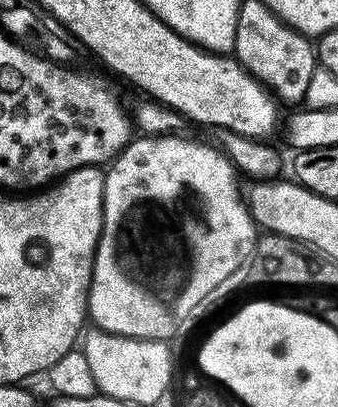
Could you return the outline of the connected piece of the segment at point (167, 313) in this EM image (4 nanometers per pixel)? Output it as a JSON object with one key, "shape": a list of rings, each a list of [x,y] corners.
{"shape":[[[148,135],[138,136],[136,139],[129,142],[126,145],[124,151],[115,158],[115,160],[108,166],[107,172],[105,173],[105,194],[101,200],[101,238],[97,244],[97,250],[93,256],[93,278],[89,284],[89,300],[87,302],[87,313],[91,318],[91,321],[94,321],[96,328],[103,333],[114,333],[120,337],[141,337],[145,341],[164,341],[168,342],[169,337],[173,337],[181,328],[185,325],[185,320],[228,279],[232,273],[236,274],[240,270],[241,266],[249,260],[249,257],[253,253],[253,249],[257,245],[257,238],[259,236],[258,226],[255,224],[252,215],[249,213],[249,207],[246,201],[246,198],[243,196],[243,189],[240,189],[237,186],[237,177],[239,178],[238,170],[235,168],[232,161],[225,156],[224,152],[220,148],[217,149],[213,145],[204,145],[201,141],[192,141],[189,138],[189,135],[174,135],[172,137],[151,137]]]}

